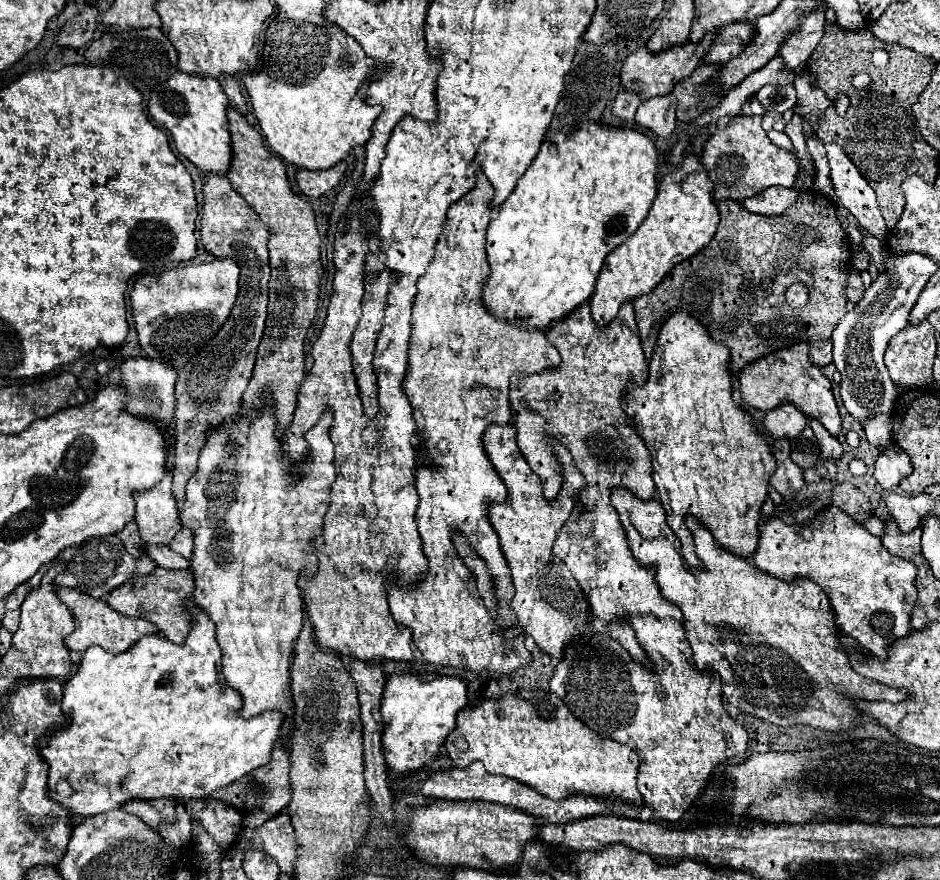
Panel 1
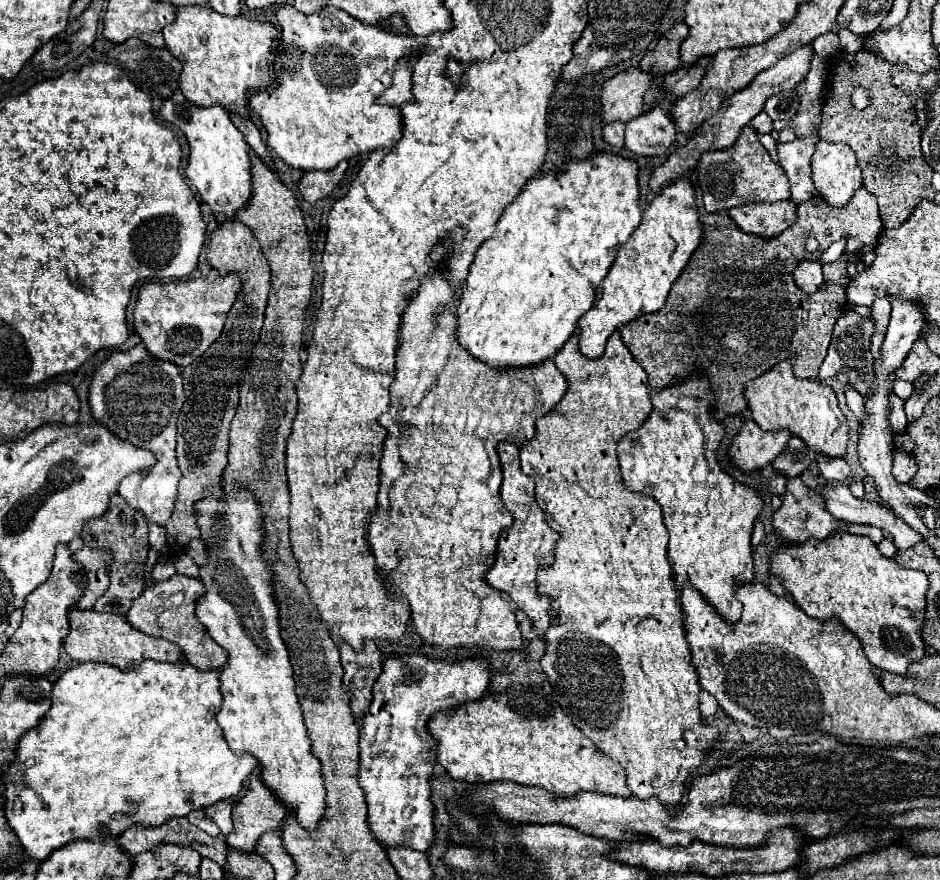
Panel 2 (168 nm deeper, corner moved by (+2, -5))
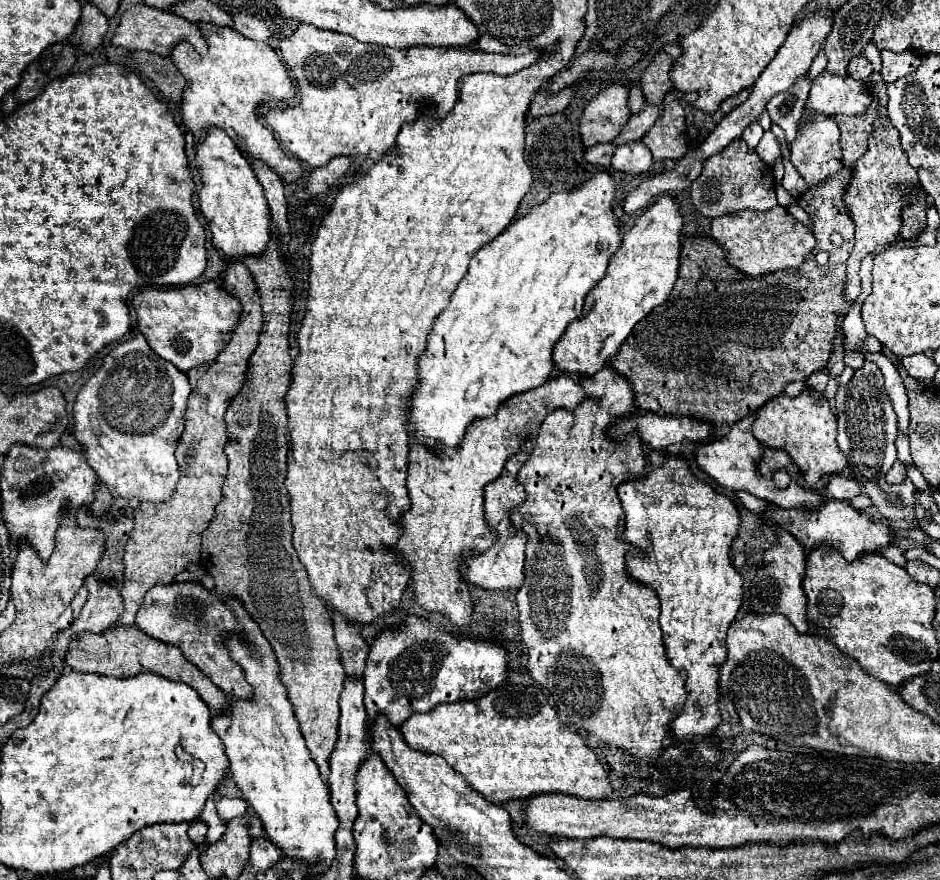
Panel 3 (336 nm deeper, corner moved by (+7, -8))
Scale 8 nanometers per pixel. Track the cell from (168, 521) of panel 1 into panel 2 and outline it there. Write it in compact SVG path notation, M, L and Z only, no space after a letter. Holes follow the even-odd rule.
M143 343L127 349L113 351L111 357L95 371L89 385L89 407L97 423L105 425L119 439L127 439L133 445L147 449L155 455L157 463L147 473L135 473L125 477L117 485L117 493L135 509L141 511L147 521L165 525L173 513L177 499L177 483L181 471L175 457L177 419L185 403L181 369L169 361L155 359ZM117 369L125 369L117 375Z

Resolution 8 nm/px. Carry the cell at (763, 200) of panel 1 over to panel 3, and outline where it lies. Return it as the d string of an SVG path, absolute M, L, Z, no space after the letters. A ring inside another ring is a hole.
M782 206L766 212L740 210L734 214L724 214L712 220L712 236L720 242L724 252L728 252L728 262L748 276L762 276L766 272L786 268L796 270L816 246L814 234Z

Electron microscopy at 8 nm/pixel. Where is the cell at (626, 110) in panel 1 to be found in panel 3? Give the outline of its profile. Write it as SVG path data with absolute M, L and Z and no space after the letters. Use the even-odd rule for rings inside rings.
M606 142L606 144L596 144L596 146L590 146L586 152L586 160L590 164L596 164L596 166L610 166L610 160L612 160L612 154L614 154L616 146L612 142Z

